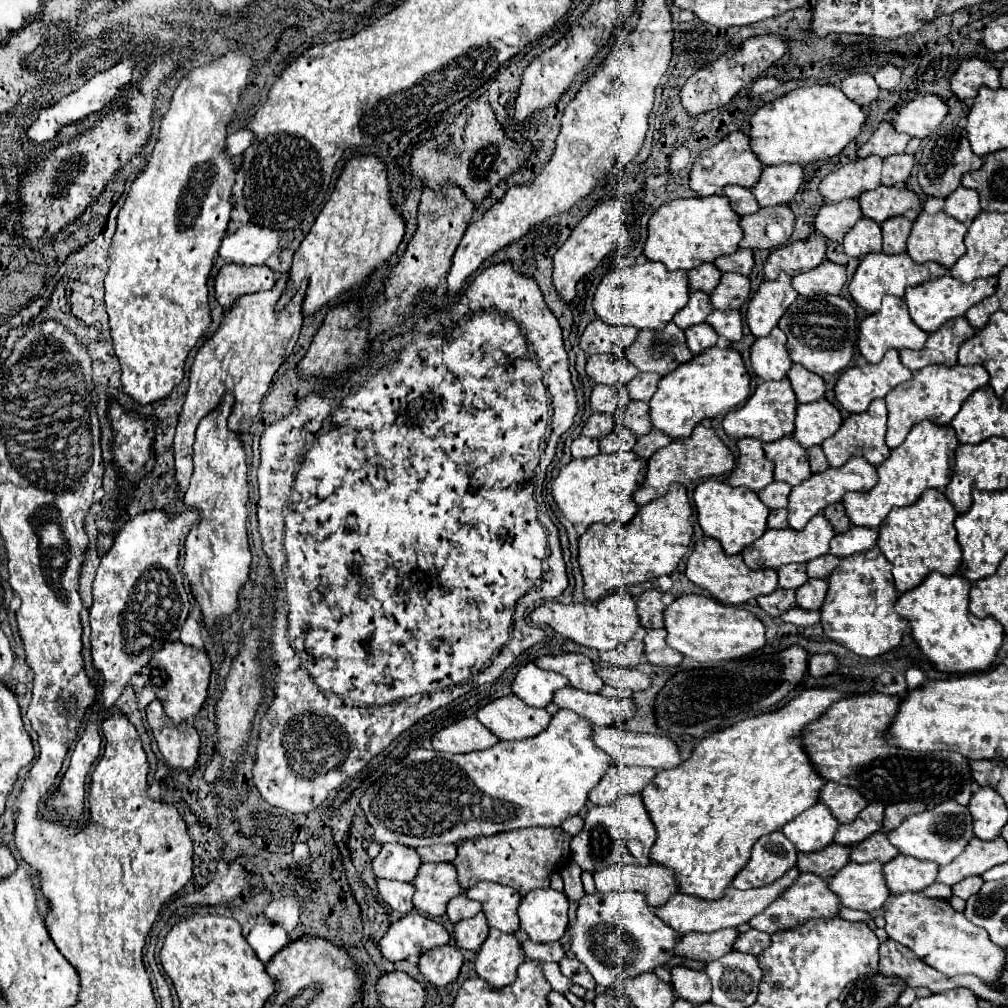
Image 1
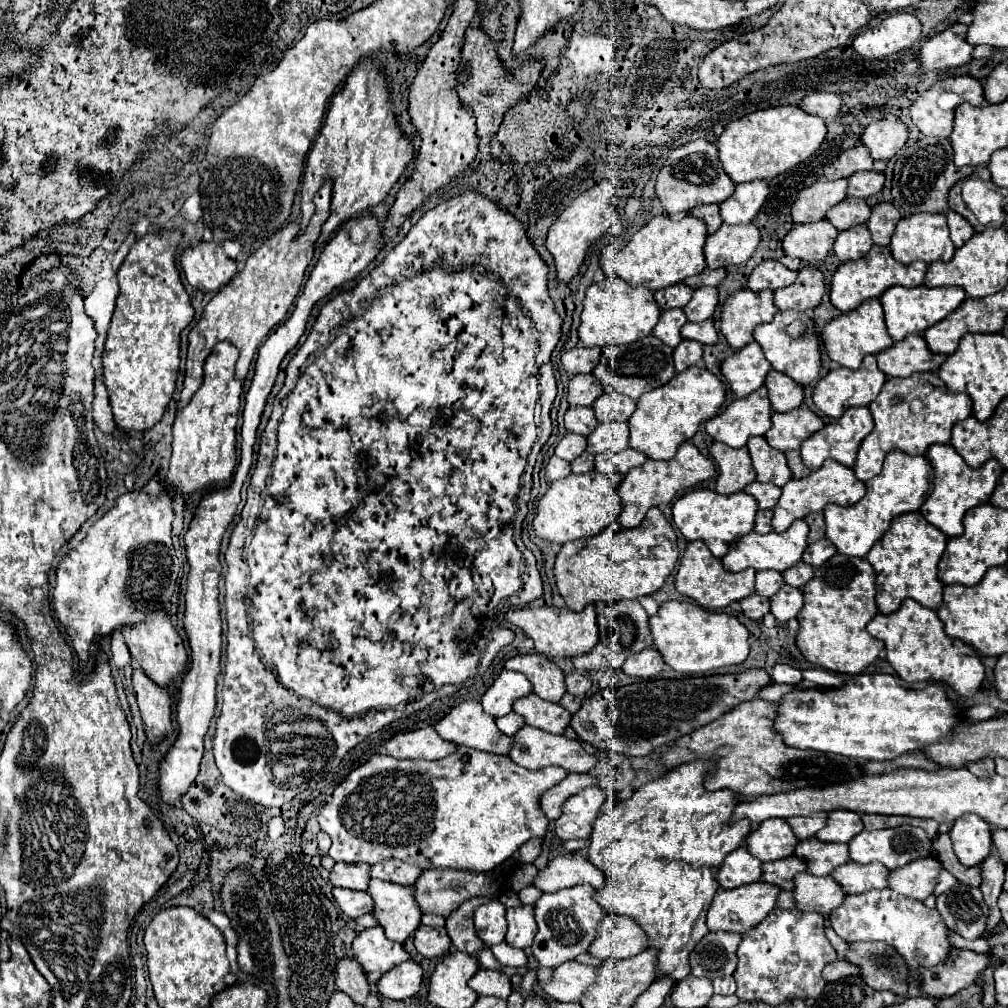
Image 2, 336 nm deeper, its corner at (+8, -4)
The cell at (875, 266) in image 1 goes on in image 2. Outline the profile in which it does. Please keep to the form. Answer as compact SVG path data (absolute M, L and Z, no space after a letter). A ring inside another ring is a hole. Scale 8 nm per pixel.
M872 246L866 256L862 256L856 262L844 262L838 266L838 270L832 276L832 288L830 288L830 300L840 312L850 312L858 308L864 300L882 296L884 290L888 290L894 284L914 288L924 282L926 274L926 262L916 260L912 264L900 264L898 260L892 258L890 250L886 246Z

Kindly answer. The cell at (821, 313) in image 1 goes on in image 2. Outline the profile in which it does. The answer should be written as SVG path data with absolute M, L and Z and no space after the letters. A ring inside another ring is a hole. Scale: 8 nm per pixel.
M776 312L774 320L768 324L760 324L752 332L754 340L762 346L764 356L770 360L772 368L778 372L784 372L794 382L808 386L818 380L820 376L820 342L818 334L814 332L814 322L804 312Z

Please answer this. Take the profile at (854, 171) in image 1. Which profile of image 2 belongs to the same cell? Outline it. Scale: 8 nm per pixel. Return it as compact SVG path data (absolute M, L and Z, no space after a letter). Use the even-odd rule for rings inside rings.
M832 180L832 182L814 182L812 186L798 192L796 202L792 204L792 222L806 224L818 222L826 216L828 208L836 206L846 198L848 180Z

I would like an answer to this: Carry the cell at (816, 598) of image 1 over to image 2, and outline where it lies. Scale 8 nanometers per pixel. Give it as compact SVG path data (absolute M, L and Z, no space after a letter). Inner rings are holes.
M784 584L780 588L780 592L776 592L772 598L770 598L770 612L776 616L778 622L786 624L788 620L796 618L796 614L800 612L802 608L802 592L798 588L792 588L788 584Z

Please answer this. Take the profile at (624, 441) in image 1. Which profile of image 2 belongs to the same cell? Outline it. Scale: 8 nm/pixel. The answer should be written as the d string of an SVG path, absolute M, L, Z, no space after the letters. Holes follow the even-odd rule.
M584 452L584 454L578 456L576 460L572 460L570 466L572 466L572 472L574 472L574 474L586 474L586 472L592 472L592 470L594 470L594 454Z

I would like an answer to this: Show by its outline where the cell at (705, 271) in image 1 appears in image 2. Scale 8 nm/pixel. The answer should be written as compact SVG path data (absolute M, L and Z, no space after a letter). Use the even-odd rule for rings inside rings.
M674 284L674 286L668 286L664 290L654 292L654 300L656 300L658 308L662 308L662 310L684 308L690 302L692 294L694 294L694 290L688 288L686 284Z

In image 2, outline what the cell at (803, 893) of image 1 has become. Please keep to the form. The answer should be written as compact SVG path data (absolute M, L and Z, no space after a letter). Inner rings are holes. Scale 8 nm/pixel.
M754 882L754 884L746 884L740 888L732 888L732 890L718 890L716 896L712 898L712 904L708 908L706 914L706 924L710 928L710 932L718 932L718 930L726 930L726 932L738 932L744 934L748 930L752 930L756 924L760 924L760 920L764 920L764 916L768 916L768 912L772 912L776 908L776 896L778 896L778 888L772 884L764 884L764 882Z

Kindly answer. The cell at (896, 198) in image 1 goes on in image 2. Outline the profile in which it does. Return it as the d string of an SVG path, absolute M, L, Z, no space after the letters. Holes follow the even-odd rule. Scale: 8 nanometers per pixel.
M844 198L840 204L828 210L826 220L836 230L848 230L858 224L866 224L870 218L870 206L862 198Z

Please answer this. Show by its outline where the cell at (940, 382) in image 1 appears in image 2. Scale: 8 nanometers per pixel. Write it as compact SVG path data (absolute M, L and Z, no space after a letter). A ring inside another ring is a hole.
M934 372L912 374L908 378L888 378L884 388L880 390L880 396L876 396L876 400L872 400L868 408L872 412L876 426L860 444L858 460L852 466L856 478L862 482L874 478L882 470L882 462L888 452L900 450L910 456L916 456L916 454L922 456L932 444L946 444L950 440L952 426L972 416L970 396L948 392L946 384ZM912 400L922 402L920 412L912 412L910 408Z

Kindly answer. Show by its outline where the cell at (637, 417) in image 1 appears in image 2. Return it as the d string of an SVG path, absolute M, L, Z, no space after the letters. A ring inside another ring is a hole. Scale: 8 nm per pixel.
M626 422L598 424L596 430L586 440L588 440L586 452L616 454L616 452L628 448L628 424Z

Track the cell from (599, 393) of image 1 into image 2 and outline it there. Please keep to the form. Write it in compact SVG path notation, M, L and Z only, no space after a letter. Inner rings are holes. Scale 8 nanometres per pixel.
M576 406L576 408L568 408L568 412L564 416L564 426L568 432L588 436L598 426L598 420L596 420L592 408Z

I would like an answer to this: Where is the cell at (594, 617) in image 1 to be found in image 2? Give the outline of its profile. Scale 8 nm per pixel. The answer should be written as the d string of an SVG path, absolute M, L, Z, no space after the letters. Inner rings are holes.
M604 602L588 604L582 612L572 612L568 608L554 608L554 606L542 606L542 608L518 608L506 612L506 622L518 626L524 630L524 634L534 640L534 650L538 654L550 656L550 658L574 658L590 652L598 644L598 624L596 613L606 607Z

